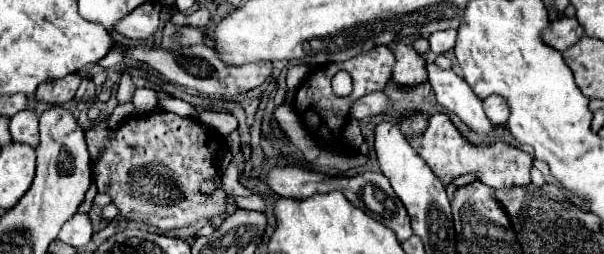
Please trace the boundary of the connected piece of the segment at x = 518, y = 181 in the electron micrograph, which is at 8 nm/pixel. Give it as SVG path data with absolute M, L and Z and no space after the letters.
M434 114L428 118L428 126L422 134L418 136L406 136L406 140L412 144L412 148L424 158L424 162L432 168L432 172L440 178L444 186L448 186L454 178L462 174L476 174L484 184L492 188L514 188L514 186L528 186L530 180L530 170L534 164L534 158L516 146L496 142L488 148L478 148L468 144L456 126L450 122L446 114Z

